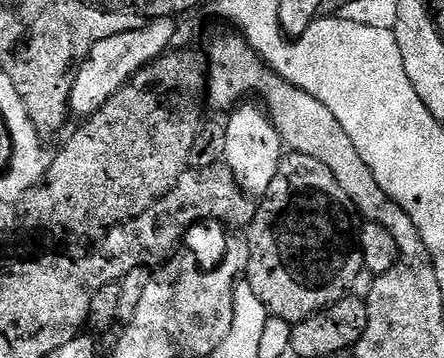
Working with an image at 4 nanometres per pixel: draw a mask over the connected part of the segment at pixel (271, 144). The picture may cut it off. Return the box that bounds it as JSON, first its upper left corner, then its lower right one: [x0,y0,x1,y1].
[223,103,285,197]

